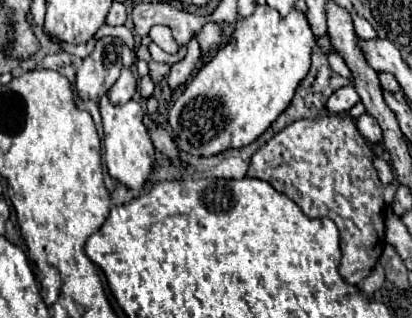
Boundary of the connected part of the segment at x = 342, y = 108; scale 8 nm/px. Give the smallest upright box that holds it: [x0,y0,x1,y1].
[327,84,359,114]

